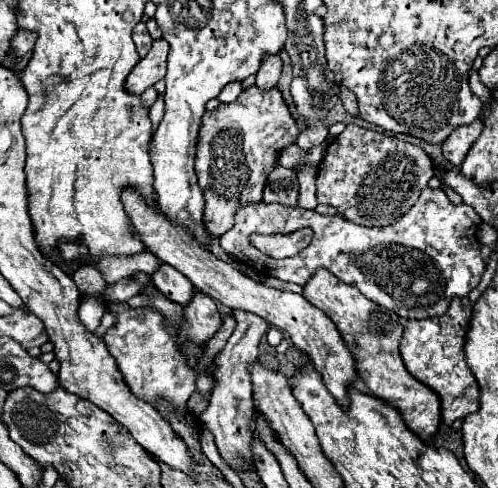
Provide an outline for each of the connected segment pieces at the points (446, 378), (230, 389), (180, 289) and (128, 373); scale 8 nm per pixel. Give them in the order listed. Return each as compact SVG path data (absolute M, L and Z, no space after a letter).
M454 297L444 317L410 319L404 325L404 333L400 339L400 353L406 369L420 383L436 391L440 399L440 415L446 425L452 425L456 419L464 419L466 415L478 411L480 389L476 377L470 375L470 369L464 361L464 339L470 315L472 315L472 301L468 297Z
M234 309L232 315L236 319L236 329L234 329L232 337L228 339L228 343L224 345L224 349L212 361L216 387L214 387L214 393L210 395L210 405L198 419L200 419L202 427L212 431L222 459L232 469L240 469L246 465L246 461L252 463L252 449L250 449L252 447L252 431L248 429L248 425L250 425L250 417L254 415L254 405L252 405L250 373L246 367L252 361L256 361L258 343L260 343L262 335L266 333L268 323L254 313L246 313L246 311L238 311L238 309Z
M162 263L160 269L152 275L152 285L160 291L166 293L166 297L170 297L170 301L178 301L178 305L186 307L190 303L194 285L174 267Z
M124 301L122 303L106 303L106 311L116 315L116 323L104 333L102 339L104 339L106 347L110 349L110 355L116 359L116 365L118 365L126 385L130 387L130 391L136 397L140 397L140 399L144 399L148 403L166 399L166 401L170 401L170 403L174 403L178 407L186 405L186 399L196 391L196 373L188 367L186 357L178 351L174 337L168 333L166 323L162 321L162 315L152 313L152 309L146 309L146 307L134 309Z

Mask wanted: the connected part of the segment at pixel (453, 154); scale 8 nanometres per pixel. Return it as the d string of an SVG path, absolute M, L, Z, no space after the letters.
M482 119L472 121L470 125L460 125L456 131L450 133L450 137L446 137L446 141L442 143L442 155L456 167L460 167L460 163L464 161L468 149L472 147L472 143L478 139L478 135L482 133Z

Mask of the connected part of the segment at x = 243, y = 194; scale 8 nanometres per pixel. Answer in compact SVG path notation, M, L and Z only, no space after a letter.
M252 85L236 101L204 113L194 167L204 193L204 225L210 237L226 233L234 225L234 213L238 209L262 201L266 177L278 165L278 151L284 145L292 145L298 133L300 129L278 89L260 91Z

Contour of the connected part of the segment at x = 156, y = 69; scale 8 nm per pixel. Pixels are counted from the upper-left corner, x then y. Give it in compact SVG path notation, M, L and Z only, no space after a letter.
M164 39L154 41L150 53L144 59L140 59L138 65L130 71L130 77L126 77L126 91L134 95L142 95L156 81L164 79L168 51L170 51L168 41Z

